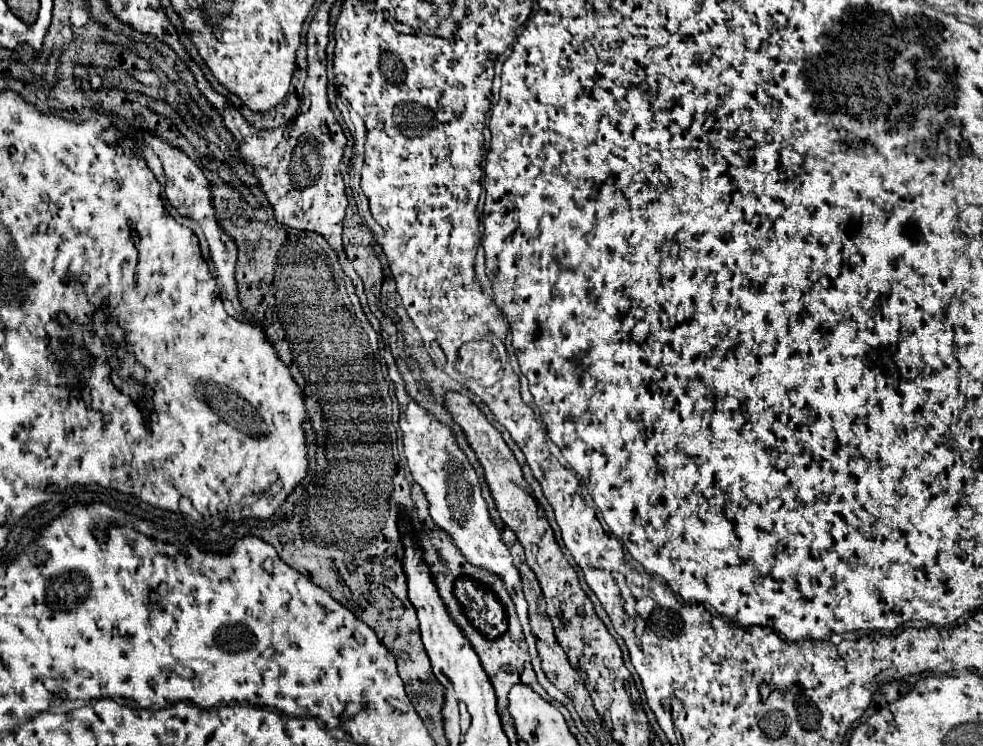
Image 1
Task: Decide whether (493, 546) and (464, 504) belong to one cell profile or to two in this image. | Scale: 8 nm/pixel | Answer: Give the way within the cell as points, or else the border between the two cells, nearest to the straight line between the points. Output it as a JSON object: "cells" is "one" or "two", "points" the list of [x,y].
{"cells":"one","points":[[491,542]]}

